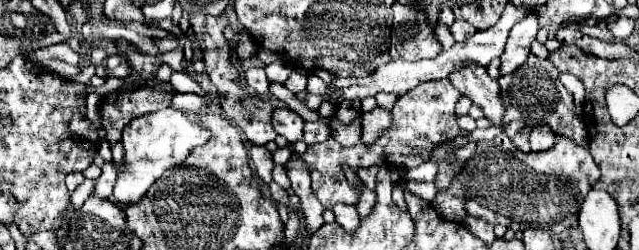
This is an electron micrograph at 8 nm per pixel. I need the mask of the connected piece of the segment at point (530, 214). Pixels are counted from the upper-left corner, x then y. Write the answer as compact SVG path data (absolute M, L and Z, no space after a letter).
M561 132L555 134L555 146L547 152L521 152L511 144L507 134L499 134L491 142L477 142L477 154L455 178L455 184L451 184L453 190L439 192L433 206L445 220L463 222L467 216L463 200L473 198L485 202L489 210L501 210L503 216L525 228L543 228L561 234L577 224L581 202L599 176L589 150Z

